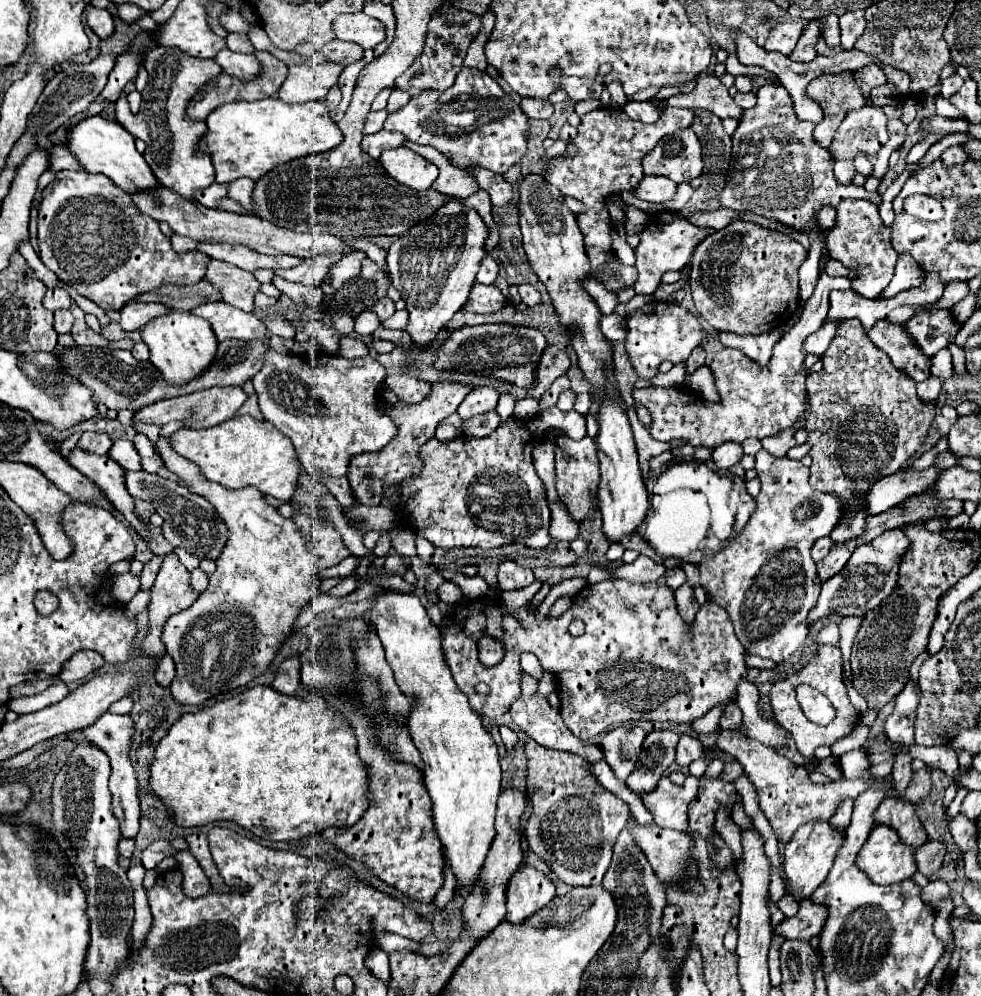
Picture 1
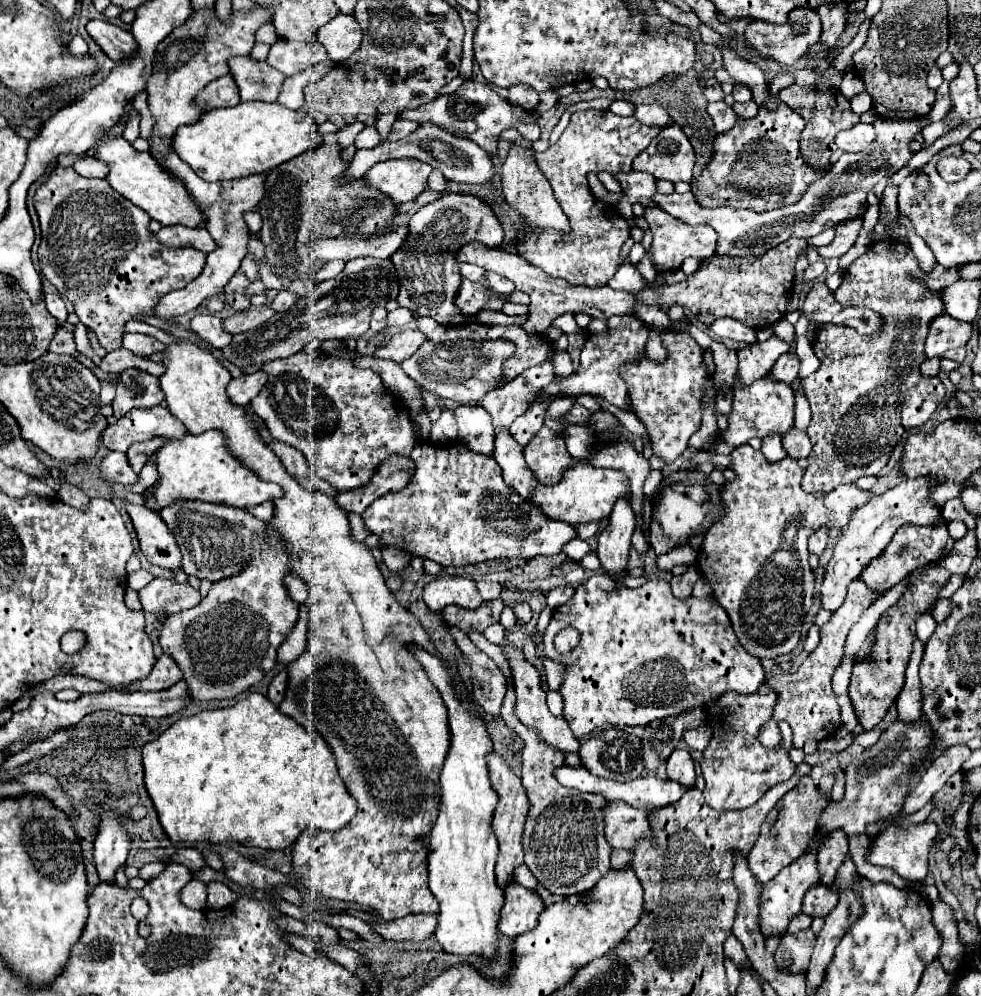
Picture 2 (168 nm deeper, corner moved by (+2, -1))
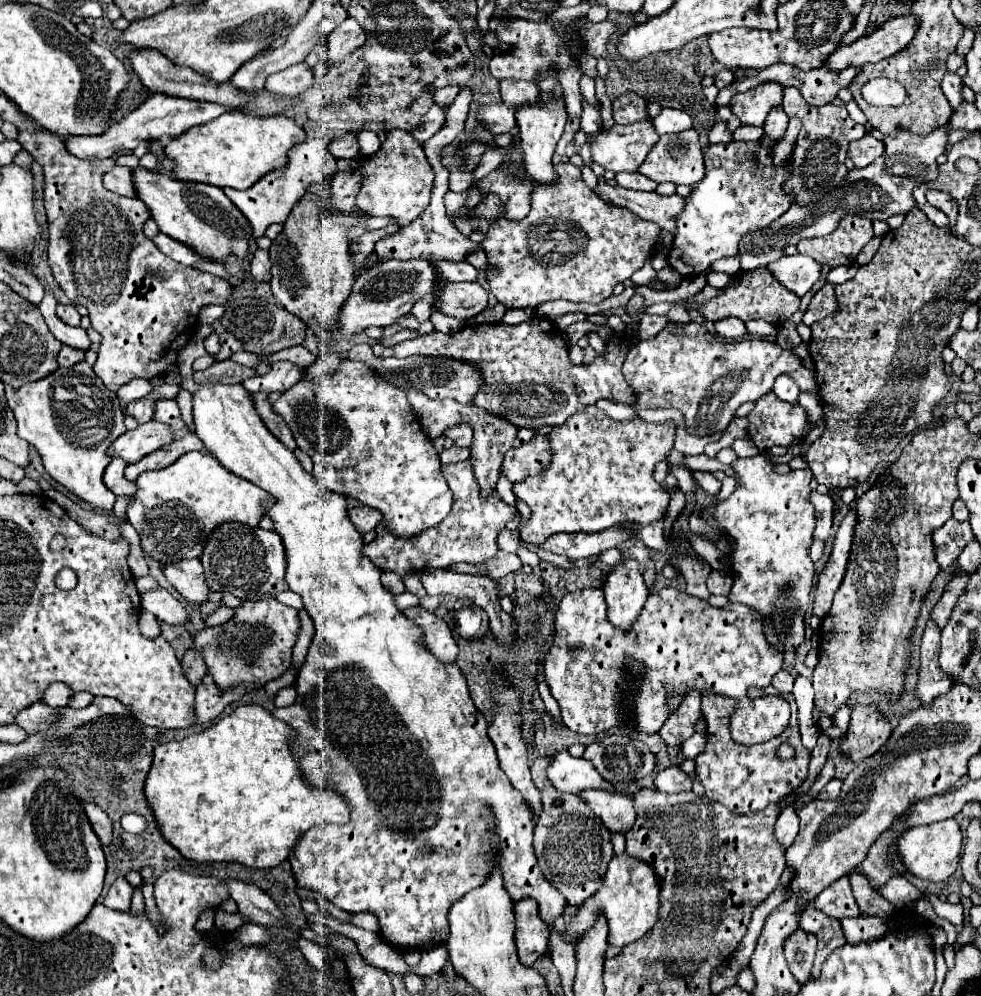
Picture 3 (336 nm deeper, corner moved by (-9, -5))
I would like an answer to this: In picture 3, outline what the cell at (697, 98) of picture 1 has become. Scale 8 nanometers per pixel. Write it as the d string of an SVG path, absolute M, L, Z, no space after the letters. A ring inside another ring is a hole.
M723 69L723 71L715 73L715 87L717 87L717 89L729 87L733 81L735 81L735 73L733 73L731 69Z

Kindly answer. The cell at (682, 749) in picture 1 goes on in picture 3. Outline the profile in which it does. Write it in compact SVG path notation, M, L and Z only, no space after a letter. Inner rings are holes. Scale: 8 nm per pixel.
M667 767L657 773L655 777L655 789L661 793L681 793L691 789L691 779L687 773L683 773L679 767Z

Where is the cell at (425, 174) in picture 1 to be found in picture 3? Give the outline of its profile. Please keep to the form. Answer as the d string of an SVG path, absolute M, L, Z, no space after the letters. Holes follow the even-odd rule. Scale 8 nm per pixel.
M400 129L387 133L381 149L371 157L359 157L357 169L363 175L361 189L355 199L355 209L365 215L393 217L399 227L413 223L423 209L427 209L433 189L433 169L423 153L421 143Z

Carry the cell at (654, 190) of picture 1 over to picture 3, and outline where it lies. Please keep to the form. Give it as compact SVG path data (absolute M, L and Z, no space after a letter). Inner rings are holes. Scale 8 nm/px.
M617 173L615 175L615 181L619 183L619 187L637 189L637 191L655 191L655 187L657 187L655 181L647 179L641 173Z

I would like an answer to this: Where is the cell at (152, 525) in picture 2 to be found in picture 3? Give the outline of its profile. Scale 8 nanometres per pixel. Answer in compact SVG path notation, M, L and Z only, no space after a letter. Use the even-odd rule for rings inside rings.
M199 559L179 561L179 563L173 563L173 565L167 565L167 567L163 567L163 573L165 573L167 581L189 603L203 605L203 603L209 601L211 589L207 587L207 581L205 581L205 575L203 575L203 567L201 567Z

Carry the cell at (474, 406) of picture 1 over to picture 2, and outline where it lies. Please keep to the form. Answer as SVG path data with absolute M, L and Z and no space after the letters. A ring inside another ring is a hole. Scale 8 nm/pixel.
M460 405L454 409L458 423L458 441L478 453L494 451L492 417L480 405Z

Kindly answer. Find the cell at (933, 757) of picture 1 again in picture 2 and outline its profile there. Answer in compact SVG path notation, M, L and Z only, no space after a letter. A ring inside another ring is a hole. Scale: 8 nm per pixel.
M876 727L876 729L872 729L872 731L862 731L862 733L854 735L854 745L872 747L872 745L876 745L876 743L878 743L880 735L882 735L882 729L878 729L878 727Z

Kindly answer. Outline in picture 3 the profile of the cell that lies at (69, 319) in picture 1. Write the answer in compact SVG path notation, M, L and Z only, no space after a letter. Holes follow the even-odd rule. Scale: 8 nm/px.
M65 345L65 347L59 351L59 365L61 365L61 367L73 367L75 363L83 361L83 355L85 355L83 351Z

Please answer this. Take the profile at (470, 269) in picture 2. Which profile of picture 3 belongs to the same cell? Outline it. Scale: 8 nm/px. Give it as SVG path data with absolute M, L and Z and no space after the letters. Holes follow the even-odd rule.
M433 261L433 265L439 269L443 279L447 279L447 281L475 281L477 279L477 269L473 265L469 265L467 261L463 261L463 263Z

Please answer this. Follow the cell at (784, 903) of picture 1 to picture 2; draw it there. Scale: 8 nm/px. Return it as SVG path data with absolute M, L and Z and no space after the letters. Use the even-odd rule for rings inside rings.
M800 913L800 915L794 915L788 923L788 931L802 931L802 929L808 929L812 923L812 917Z

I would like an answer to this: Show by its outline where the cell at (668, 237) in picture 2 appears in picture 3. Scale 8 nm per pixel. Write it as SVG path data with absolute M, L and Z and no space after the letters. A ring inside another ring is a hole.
M763 137L751 143L731 141L727 145L707 147L705 177L701 183L695 183L691 195L685 199L685 209L677 217L675 247L669 255L669 265L683 277L691 273L695 277L713 261L737 255L743 235L769 227L791 207L793 197L781 189L791 175L791 165L787 163L785 169L773 167L775 145L777 143Z

